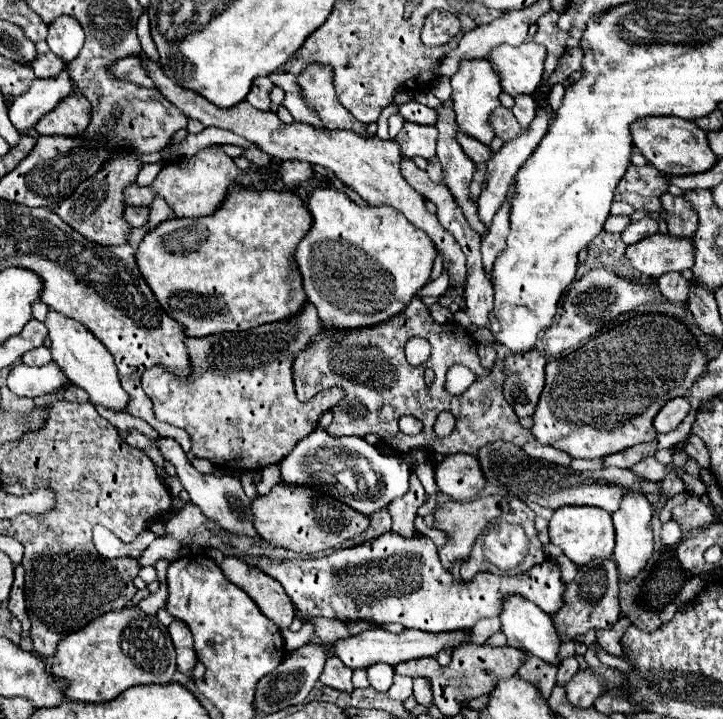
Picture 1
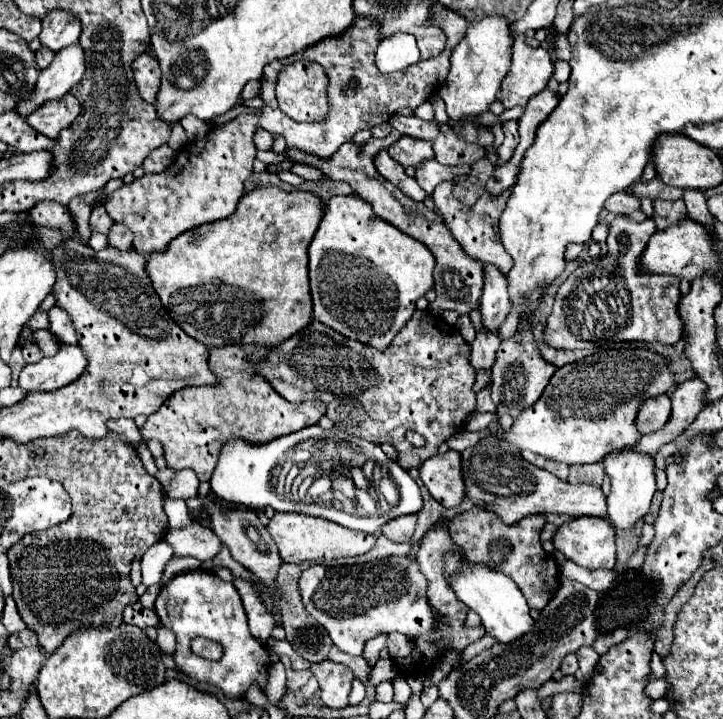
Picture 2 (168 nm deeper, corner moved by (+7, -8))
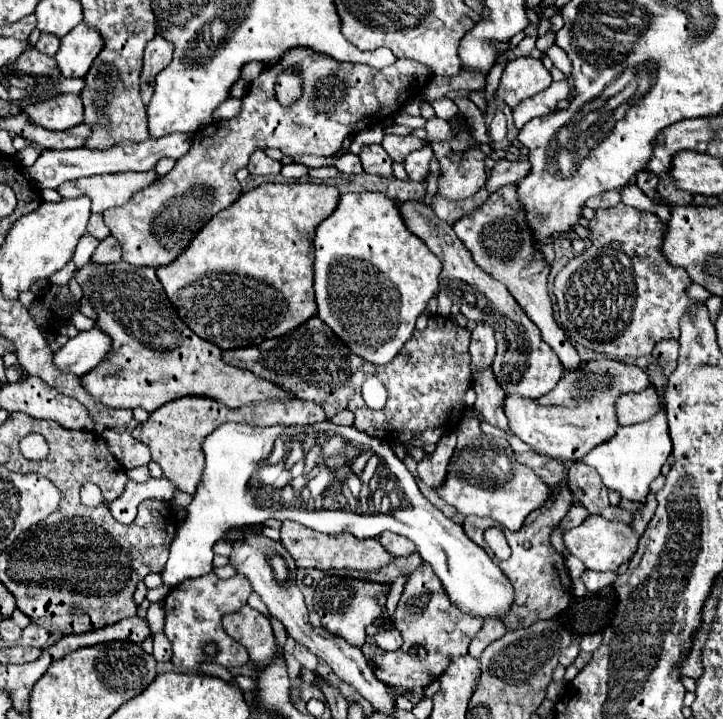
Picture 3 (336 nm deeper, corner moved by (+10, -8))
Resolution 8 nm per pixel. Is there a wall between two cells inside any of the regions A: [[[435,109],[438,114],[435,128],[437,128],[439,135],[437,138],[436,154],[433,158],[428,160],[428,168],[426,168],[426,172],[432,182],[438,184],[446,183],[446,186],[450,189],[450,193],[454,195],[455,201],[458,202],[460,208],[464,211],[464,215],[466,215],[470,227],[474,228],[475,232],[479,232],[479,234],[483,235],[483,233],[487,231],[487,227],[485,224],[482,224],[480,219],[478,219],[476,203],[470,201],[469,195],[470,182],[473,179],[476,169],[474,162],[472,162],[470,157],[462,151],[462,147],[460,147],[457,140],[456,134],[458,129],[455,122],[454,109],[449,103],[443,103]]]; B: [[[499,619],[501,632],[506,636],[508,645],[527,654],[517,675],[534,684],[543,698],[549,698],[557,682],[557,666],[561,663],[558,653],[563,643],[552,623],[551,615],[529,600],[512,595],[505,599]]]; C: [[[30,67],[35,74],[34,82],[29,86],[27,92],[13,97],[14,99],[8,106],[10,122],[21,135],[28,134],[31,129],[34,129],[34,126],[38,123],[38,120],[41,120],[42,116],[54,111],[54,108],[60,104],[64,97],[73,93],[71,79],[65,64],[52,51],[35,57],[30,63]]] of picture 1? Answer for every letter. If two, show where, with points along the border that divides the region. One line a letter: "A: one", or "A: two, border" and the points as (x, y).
A: two, border (435, 154), (440, 162), (443, 182)
B: two, border (527, 655), (536, 656), (556, 666)
C: two, border (65, 69), (53, 77), (35, 77)

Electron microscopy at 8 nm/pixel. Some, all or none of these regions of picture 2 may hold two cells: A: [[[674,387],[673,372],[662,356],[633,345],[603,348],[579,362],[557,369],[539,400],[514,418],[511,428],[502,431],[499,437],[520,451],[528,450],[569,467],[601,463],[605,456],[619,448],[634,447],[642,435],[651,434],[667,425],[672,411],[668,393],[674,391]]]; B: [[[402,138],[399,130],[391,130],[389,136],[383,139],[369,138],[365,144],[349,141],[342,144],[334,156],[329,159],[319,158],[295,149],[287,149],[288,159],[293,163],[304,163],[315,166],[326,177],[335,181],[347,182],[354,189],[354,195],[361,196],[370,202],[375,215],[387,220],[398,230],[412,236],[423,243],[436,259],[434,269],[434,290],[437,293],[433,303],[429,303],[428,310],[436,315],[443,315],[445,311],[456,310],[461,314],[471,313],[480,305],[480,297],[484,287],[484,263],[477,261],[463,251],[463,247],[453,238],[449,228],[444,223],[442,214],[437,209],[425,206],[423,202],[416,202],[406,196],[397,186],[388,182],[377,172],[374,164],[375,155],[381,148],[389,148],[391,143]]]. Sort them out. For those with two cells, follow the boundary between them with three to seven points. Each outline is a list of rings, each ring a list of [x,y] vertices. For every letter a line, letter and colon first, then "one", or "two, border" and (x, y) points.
A: two, border (667, 393), (645, 398), (638, 405), (634, 424), (640, 436)
B: one

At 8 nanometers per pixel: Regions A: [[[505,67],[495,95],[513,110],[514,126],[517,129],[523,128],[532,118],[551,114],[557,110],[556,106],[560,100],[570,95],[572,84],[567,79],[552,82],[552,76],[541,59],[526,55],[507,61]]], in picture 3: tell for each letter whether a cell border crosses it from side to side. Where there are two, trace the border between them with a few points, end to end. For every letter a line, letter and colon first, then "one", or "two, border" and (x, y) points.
A: two, border (551, 81), (538, 93), (526, 97), (513, 111)

